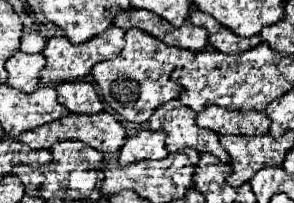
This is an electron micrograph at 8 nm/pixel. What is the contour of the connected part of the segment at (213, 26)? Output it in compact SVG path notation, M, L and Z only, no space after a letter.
M207 16L205 24L207 28L207 36L209 36L209 46L223 52L223 54L239 54L245 52L247 48L253 48L255 44L261 42L259 36L249 36L249 38L241 38L237 34L233 34L229 28L225 28L223 24L219 24L217 20L213 20L211 16Z

